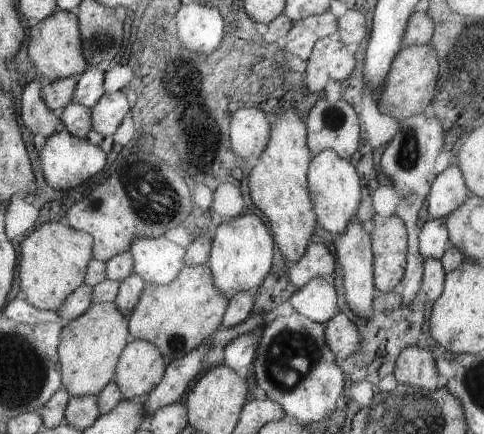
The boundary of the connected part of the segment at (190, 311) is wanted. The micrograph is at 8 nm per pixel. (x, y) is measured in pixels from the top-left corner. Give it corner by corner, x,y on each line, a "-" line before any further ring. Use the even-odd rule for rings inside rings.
197,238
187,250
187,266
181,270
179,278
169,286
145,286
139,294
133,314
129,316
131,336
157,346
157,350
169,362
187,358
191,352
199,350
199,346
203,346
217,330
221,330
229,298
215,290
215,280
211,276
211,268
207,266
211,254
213,242
207,238

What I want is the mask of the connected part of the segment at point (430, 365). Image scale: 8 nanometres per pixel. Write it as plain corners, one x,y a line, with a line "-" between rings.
407,346
395,360
393,378
397,386
411,386
415,390
437,390
437,370
433,354
429,350
417,350

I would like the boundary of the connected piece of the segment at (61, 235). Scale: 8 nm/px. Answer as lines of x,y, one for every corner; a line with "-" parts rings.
65,220
41,224
33,236
21,242
19,294
37,310
57,312
67,328
93,306
93,288
85,284
91,260
95,260
95,240
91,236
73,230

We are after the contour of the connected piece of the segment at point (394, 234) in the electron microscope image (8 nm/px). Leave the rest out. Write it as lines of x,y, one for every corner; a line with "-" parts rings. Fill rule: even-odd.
397,216
371,218
371,246
373,246
373,276
375,288
381,294
395,292
405,278
407,258
411,248
411,238
407,232
407,224

